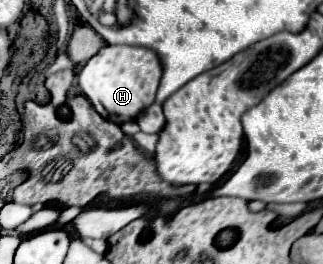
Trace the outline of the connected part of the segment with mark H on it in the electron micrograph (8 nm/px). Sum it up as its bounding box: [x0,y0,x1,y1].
[78,46,162,124]

